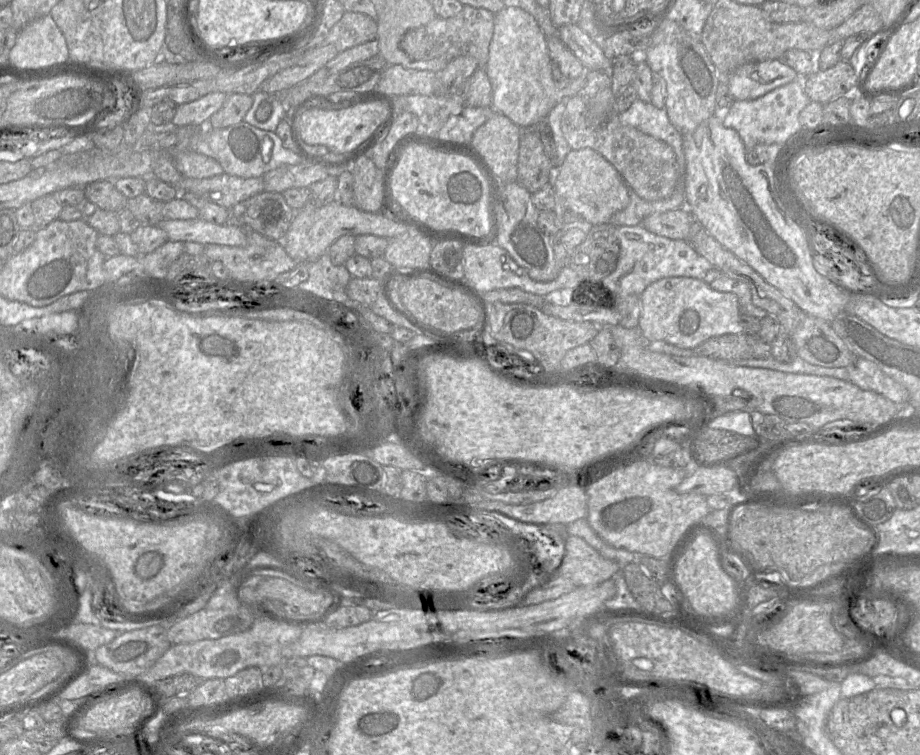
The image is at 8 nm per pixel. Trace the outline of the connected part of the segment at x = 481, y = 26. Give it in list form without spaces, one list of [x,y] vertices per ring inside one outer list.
[[[464,5],[461,12],[454,17],[436,16],[426,25],[408,30],[400,41],[400,47],[413,60],[452,60],[459,56],[471,56],[478,61],[479,67],[485,68],[494,32],[494,16],[494,13],[484,8]]]

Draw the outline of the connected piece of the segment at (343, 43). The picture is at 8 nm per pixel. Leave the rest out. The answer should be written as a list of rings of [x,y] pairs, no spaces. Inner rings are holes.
[[[345,11],[340,20],[327,32],[324,44],[332,44],[340,52],[376,38],[377,22],[375,19],[363,13]]]

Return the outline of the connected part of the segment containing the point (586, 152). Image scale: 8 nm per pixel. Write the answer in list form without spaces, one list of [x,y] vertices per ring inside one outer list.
[[[591,148],[571,150],[556,172],[552,180],[552,187],[562,207],[580,215],[592,225],[609,223],[611,217],[625,209],[630,202],[629,188],[617,170],[603,156]]]

